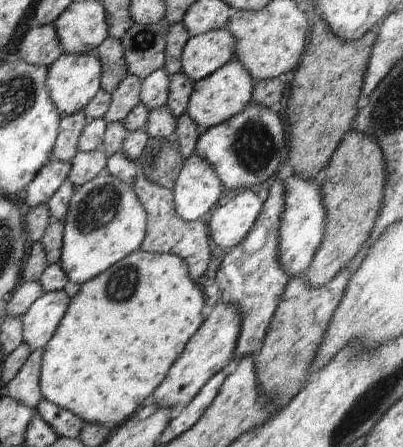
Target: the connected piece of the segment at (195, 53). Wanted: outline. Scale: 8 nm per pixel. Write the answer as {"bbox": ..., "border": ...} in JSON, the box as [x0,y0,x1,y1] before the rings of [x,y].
{"bbox":[182,27,235,81],"border":[[[227,27],[191,36],[182,51],[182,72],[199,81],[235,59],[235,50],[234,35]]]}

